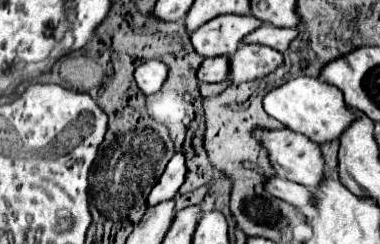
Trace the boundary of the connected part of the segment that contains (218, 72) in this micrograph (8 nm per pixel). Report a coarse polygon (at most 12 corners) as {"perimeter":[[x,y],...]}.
{"perimeter":[[210,57],[198,69],[204,83],[228,81],[228,57]]}

